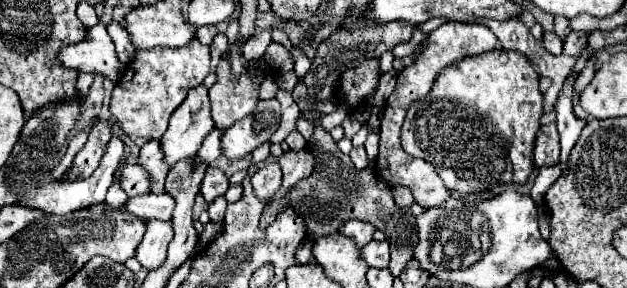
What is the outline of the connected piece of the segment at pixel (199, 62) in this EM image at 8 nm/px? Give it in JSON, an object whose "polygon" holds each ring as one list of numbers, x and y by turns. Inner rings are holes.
{"polygon":[[196,36,182,48,136,50,134,60,126,66,122,78,112,90,110,120,114,122,114,128,130,138,160,140,166,132,170,114,182,104,188,90,202,84,208,74,210,48,200,44]]}

